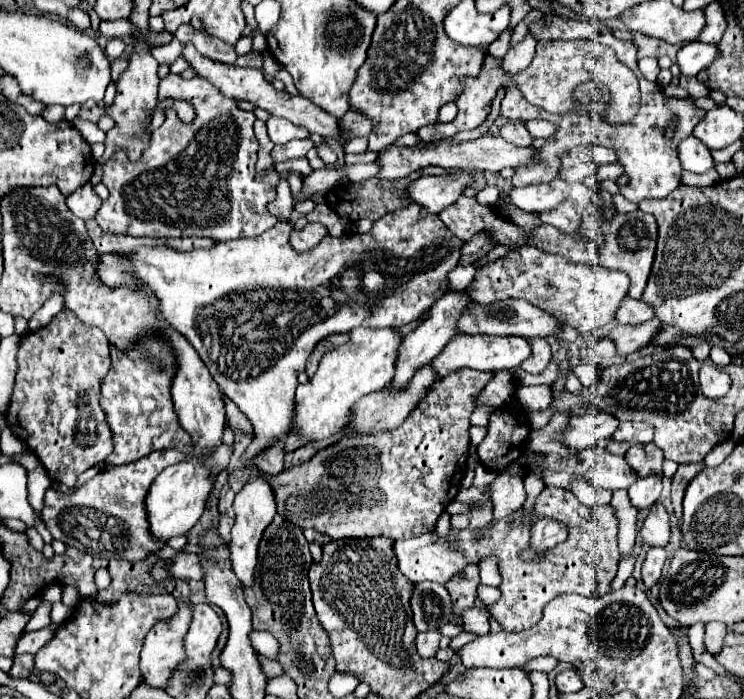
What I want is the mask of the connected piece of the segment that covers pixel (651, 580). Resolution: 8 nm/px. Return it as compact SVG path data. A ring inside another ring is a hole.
M650 548L648 550L646 560L642 564L642 582L646 588L652 588L658 582L664 562L666 562L666 550L664 548Z

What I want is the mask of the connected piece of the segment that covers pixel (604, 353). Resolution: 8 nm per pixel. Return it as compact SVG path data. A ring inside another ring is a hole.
M603 338L596 342L594 345L594 351L603 358L611 358L617 353L614 342L607 338Z

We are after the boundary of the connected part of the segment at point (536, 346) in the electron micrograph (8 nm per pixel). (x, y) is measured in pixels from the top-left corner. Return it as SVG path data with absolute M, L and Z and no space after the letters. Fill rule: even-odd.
M530 338L528 340L532 344L532 354L522 362L522 368L530 374L540 374L544 372L544 368L548 366L552 352L550 352L550 344L544 338Z

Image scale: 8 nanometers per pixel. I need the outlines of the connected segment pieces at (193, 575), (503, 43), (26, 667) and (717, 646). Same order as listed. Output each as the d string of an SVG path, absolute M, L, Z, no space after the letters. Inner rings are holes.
M180 552L170 560L170 564L172 564L170 572L176 578L184 578L184 580L202 580L204 578L202 568L200 568L200 560L196 554Z
M509 28L504 31L490 46L488 54L496 58L503 58L510 49L510 41L513 32Z
M20 654L14 658L12 668L8 670L10 678L28 678L34 670L34 656L32 654Z
M710 622L704 626L704 650L712 656L716 656L716 652L722 650L722 640L726 636L726 626L720 622Z

